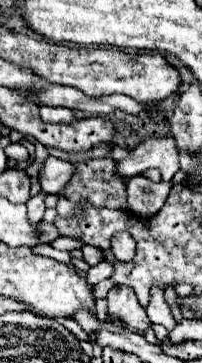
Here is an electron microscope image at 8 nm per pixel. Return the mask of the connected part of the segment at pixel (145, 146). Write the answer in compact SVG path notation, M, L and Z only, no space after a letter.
M162 137L162 139L148 139L142 141L136 149L130 151L126 159L116 161L114 173L118 177L136 177L142 171L156 167L162 171L162 177L170 181L170 177L178 171L176 163L176 141L174 137Z

